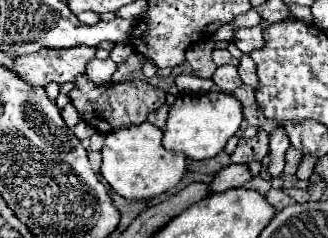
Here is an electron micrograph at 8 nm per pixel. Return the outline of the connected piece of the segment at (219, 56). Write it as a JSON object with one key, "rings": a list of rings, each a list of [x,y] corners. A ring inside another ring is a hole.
{"rings":[[[214,50],[212,52],[212,60],[218,66],[222,66],[222,64],[234,64],[234,66],[238,66],[238,58],[234,58],[228,50]]]}

